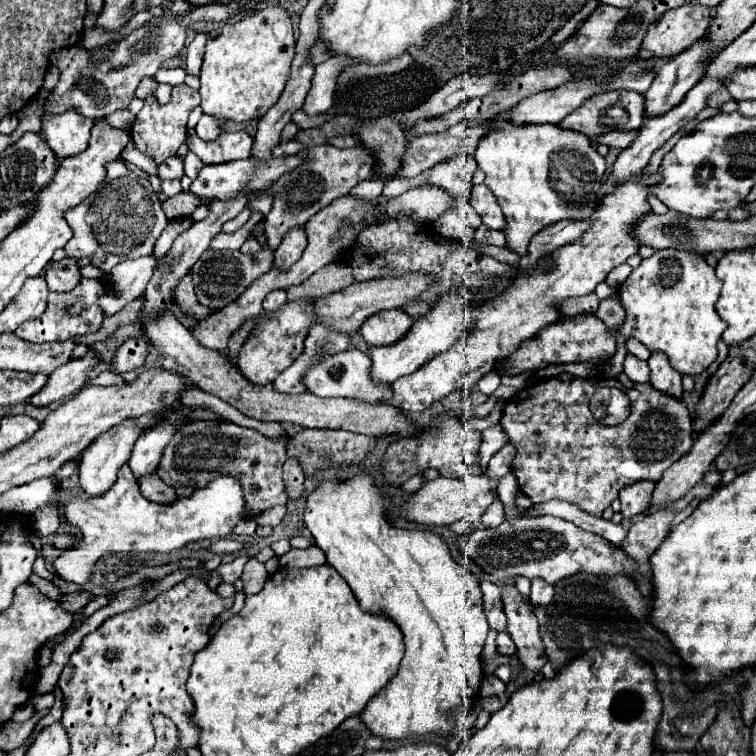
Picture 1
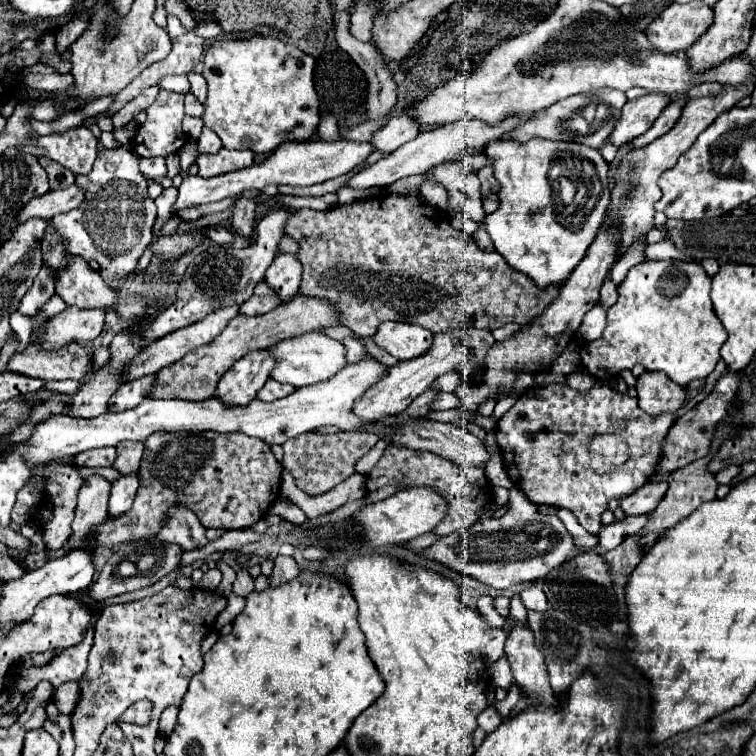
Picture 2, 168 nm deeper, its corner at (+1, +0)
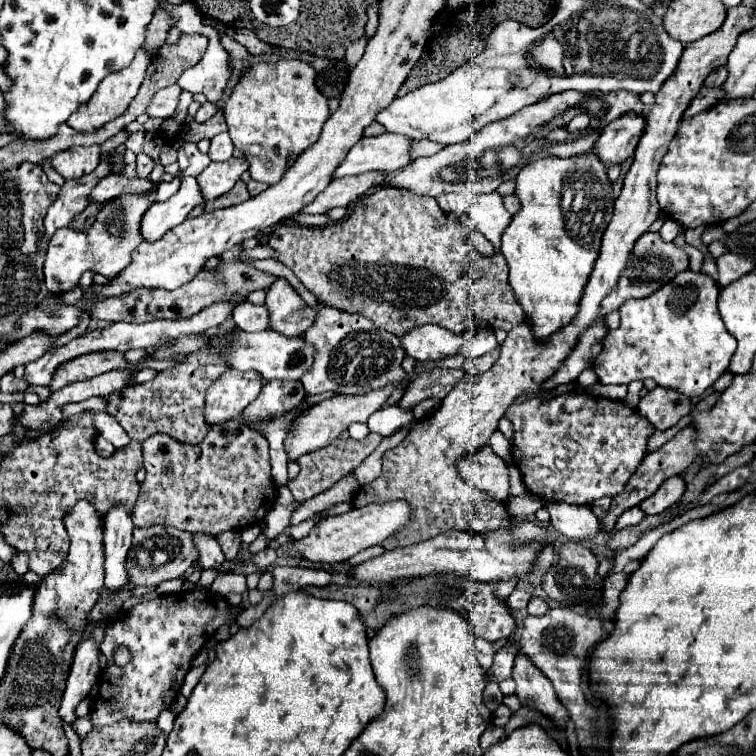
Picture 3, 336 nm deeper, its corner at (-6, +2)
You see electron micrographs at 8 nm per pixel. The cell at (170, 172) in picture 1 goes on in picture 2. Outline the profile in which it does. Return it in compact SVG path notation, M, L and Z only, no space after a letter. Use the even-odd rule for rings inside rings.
M141 158L139 170L141 170L141 174L143 174L147 180L163 178L163 176L167 174L165 158Z

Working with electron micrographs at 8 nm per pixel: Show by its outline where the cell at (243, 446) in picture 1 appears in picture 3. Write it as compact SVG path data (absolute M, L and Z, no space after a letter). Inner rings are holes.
M230 420L224 424L210 426L206 438L200 444L188 444L174 440L166 434L154 434L144 444L144 468L150 482L140 484L140 500L136 500L132 510L132 520L136 528L148 526L174 526L186 532L204 532L204 534L220 534L226 530L242 532L248 526L256 526L264 520L268 510L276 502L276 484L272 480L270 466L270 450L268 442L260 432L248 428L240 420Z

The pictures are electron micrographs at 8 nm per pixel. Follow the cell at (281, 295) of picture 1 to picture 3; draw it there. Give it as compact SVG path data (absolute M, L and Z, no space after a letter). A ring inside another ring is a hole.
M246 300L240 306L236 306L234 322L244 332L262 332L270 324L268 322L268 308L266 308L266 304L252 304Z

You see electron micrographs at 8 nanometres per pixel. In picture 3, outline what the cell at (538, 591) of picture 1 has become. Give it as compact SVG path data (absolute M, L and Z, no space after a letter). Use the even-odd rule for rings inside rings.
M532 598L530 602L528 602L528 614L532 614L532 616L540 616L540 614L546 614L548 610L550 610L550 606L542 600L542 598Z

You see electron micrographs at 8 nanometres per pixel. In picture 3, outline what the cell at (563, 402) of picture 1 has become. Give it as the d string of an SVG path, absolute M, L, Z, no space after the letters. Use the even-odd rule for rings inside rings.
M576 390L564 392L550 400L530 398L526 402L512 404L506 418L514 426L512 456L528 492L542 502L568 502L584 506L592 506L602 496L618 496L624 492L626 482L648 452L648 438L656 430L644 416L640 416L638 410L624 406L620 400L588 396Z

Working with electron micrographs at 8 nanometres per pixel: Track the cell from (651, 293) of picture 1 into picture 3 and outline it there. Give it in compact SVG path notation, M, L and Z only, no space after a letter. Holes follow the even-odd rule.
M682 270L682 272L678 272L676 276L674 276L674 280L670 280L670 282L666 282L666 284L662 284L652 296L646 296L646 298L636 298L636 300L626 300L622 306L620 306L620 328L618 330L612 330L606 338L604 338L604 344L602 344L602 352L596 356L596 360L594 360L594 372L598 374L598 380L602 382L602 384L630 384L632 380L646 380L646 378L652 378L652 380L656 380L656 384L660 384L660 386L666 386L666 388L674 388L674 390L678 390L678 392L682 392L682 394L686 394L686 396L700 396L706 388L710 388L712 384L714 384L714 380L718 378L718 376L722 376L724 372L726 372L726 368L728 368L728 362L730 362L730 358L734 356L734 352L736 352L736 338L732 338L730 336L730 332L726 330L726 326L724 326L724 322L722 322L722 318L720 318L720 314L718 314L718 306L716 306L716 298L718 298L718 284L714 282L714 278L710 278L708 274L704 274L704 272L694 272L694 270Z

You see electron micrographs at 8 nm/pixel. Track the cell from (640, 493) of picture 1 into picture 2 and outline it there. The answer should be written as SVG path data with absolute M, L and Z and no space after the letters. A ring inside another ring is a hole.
M661 480L661 482L647 482L641 486L641 490L635 490L633 494L625 496L621 500L621 508L627 516L633 516L633 514L647 514L647 512L653 512L659 504L659 500L665 496L669 484L667 480Z

